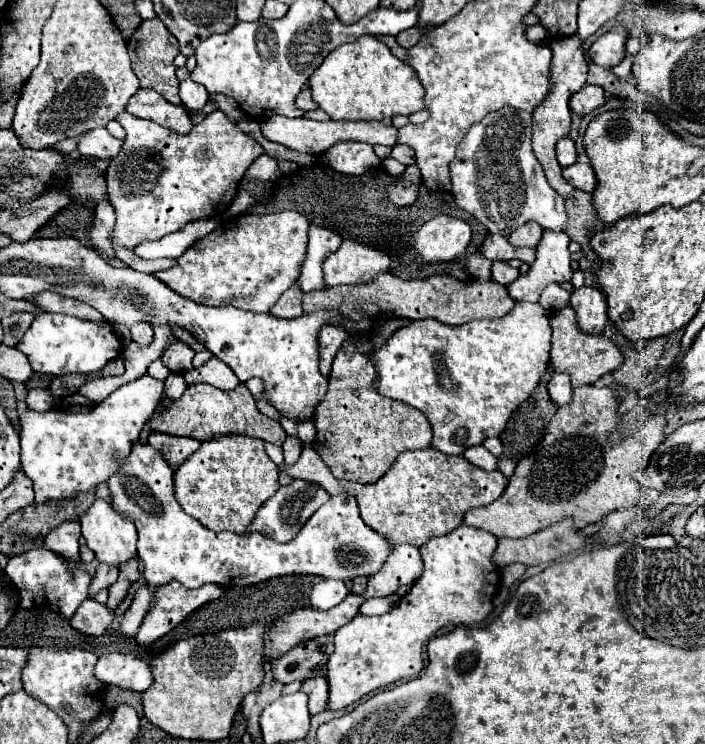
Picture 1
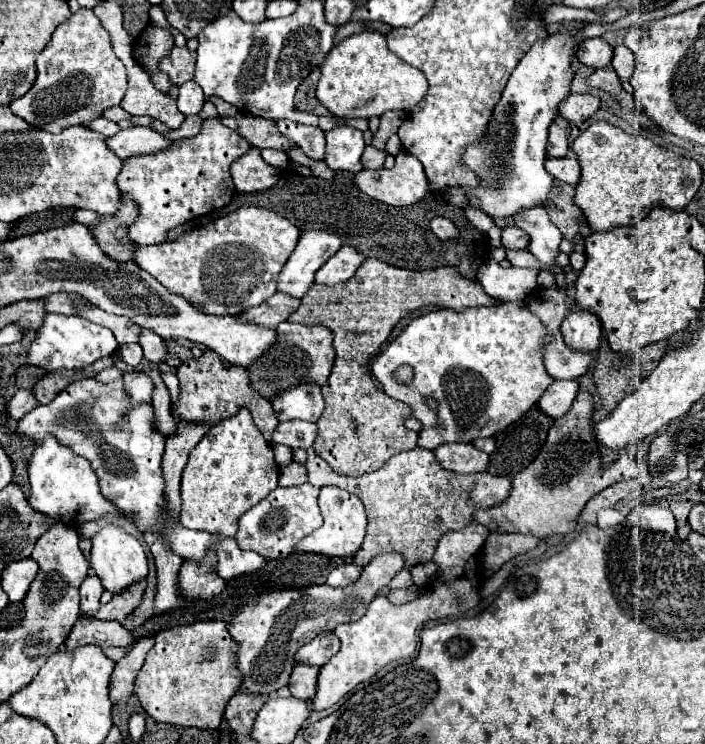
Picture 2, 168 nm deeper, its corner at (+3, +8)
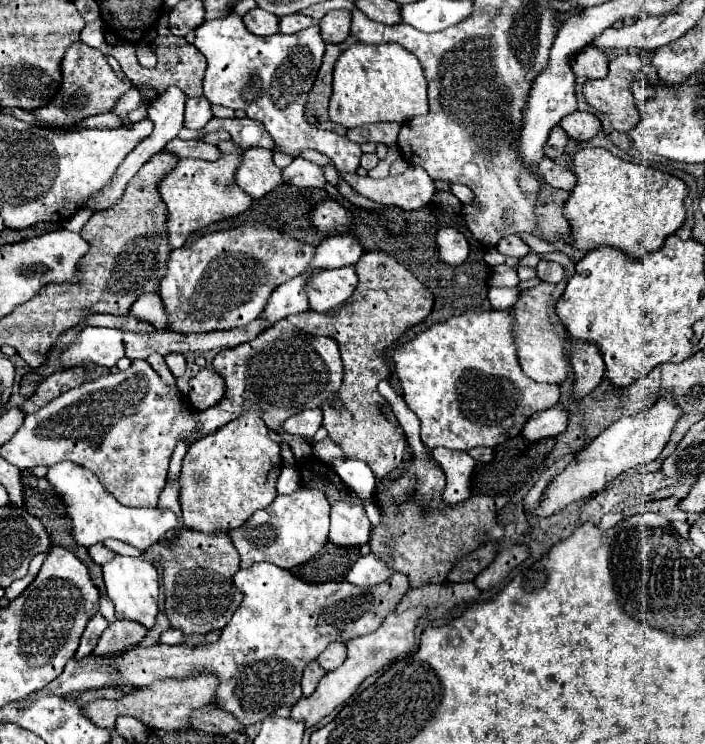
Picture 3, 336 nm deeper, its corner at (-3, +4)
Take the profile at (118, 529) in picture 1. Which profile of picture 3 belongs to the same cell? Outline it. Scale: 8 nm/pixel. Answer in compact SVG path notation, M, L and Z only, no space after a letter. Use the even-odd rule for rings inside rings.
M115 553L115 557L103 565L103 579L107 597L115 603L115 617L117 619L133 619L139 621L143 627L151 629L157 617L157 597L159 597L159 575L153 563L139 557L127 557Z

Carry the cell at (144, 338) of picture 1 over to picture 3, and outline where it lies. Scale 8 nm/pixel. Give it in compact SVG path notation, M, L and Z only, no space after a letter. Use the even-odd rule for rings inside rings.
M169 353L169 355L165 355L165 363L171 369L173 377L181 377L185 373L185 369L187 369L187 361L185 361L185 357L181 353Z

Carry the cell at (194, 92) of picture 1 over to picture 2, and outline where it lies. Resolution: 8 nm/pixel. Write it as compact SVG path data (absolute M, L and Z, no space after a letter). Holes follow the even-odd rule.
M187 81L179 87L179 95L177 95L177 107L183 115L197 115L201 111L205 103L205 95L201 91L201 87L195 81Z

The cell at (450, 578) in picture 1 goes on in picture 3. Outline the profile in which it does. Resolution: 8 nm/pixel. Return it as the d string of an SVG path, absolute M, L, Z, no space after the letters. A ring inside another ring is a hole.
M417 605L413 609L407 609L403 613L389 613L385 617L385 621L381 623L379 629L375 629L373 633L355 637L347 643L347 659L341 667L329 671L317 685L315 693L311 697L303 697L301 701L297 701L291 709L293 719L305 719L307 727L317 725L325 715L329 715L335 707L343 705L355 691L357 687L373 673L381 671L383 667L391 667L397 659L403 659L405 655L409 655L415 647L415 627L419 623L419 619L427 613L427 607Z

